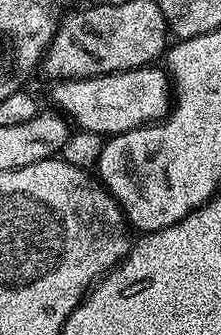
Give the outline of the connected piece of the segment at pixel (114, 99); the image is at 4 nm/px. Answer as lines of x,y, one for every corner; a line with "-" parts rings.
158,66
133,68
127,72
83,80
60,80
53,87
50,92
54,99
53,107
73,121
81,131
95,132
103,138
118,136
144,124
153,124
161,120
172,107
169,75

